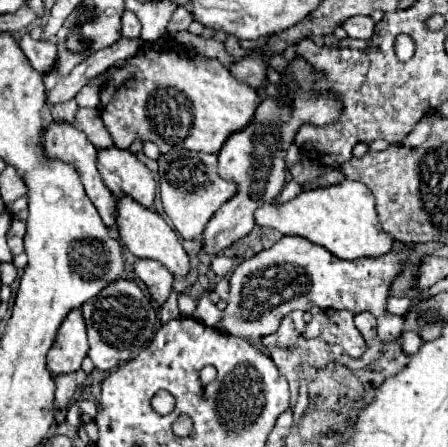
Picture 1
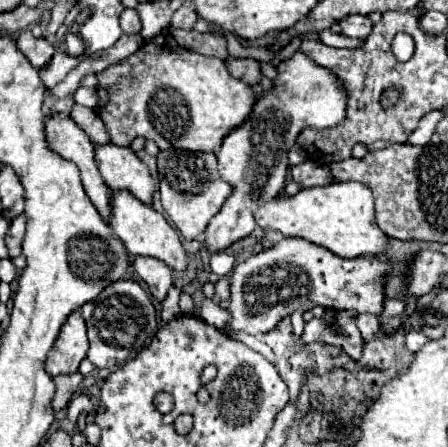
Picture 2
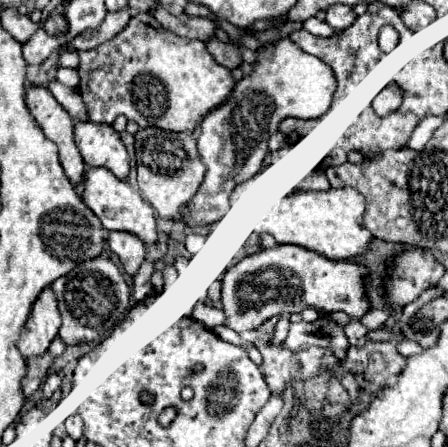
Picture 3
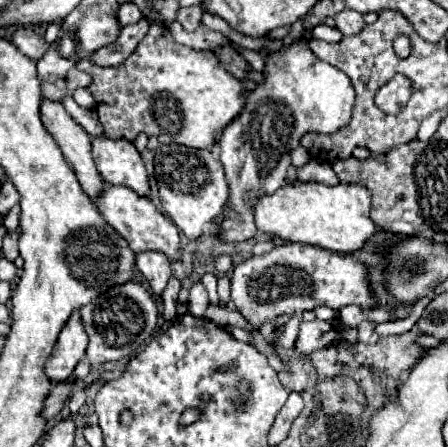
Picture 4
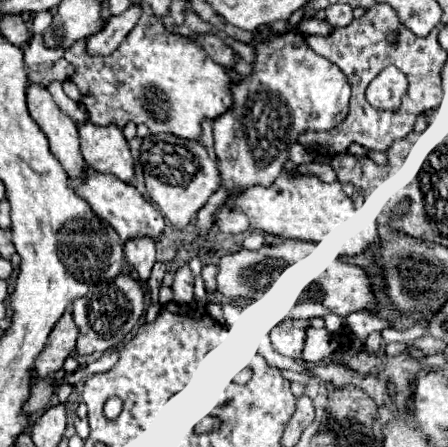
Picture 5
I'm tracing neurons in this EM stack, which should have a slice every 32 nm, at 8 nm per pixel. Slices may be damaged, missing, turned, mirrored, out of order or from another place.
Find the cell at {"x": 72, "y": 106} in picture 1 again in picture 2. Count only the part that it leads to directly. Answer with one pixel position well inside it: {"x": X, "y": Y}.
{"x": 56, "y": 106}

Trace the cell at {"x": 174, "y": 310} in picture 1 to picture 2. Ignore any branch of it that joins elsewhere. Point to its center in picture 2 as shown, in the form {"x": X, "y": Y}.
{"x": 170, "y": 310}

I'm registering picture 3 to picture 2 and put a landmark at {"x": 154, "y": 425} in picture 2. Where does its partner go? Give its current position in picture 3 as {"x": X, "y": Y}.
{"x": 136, "y": 419}

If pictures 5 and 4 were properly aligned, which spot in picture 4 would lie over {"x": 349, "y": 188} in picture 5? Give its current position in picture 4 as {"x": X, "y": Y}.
{"x": 354, "y": 192}

